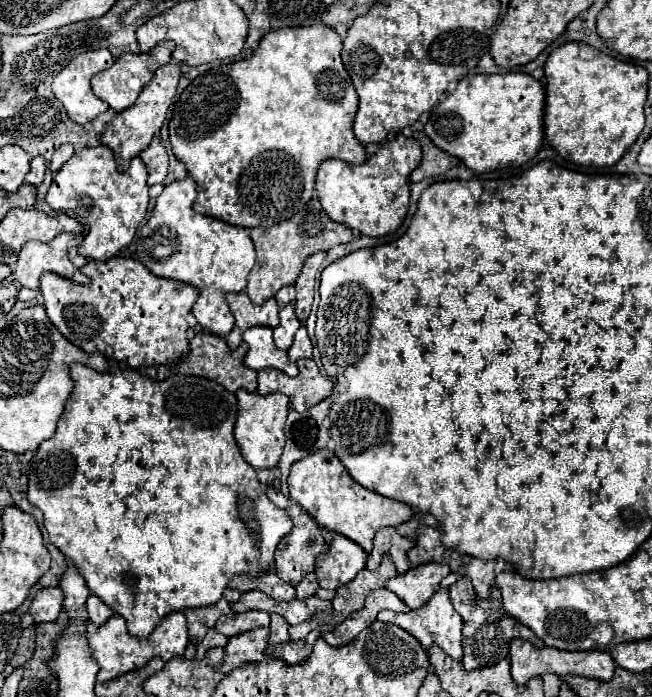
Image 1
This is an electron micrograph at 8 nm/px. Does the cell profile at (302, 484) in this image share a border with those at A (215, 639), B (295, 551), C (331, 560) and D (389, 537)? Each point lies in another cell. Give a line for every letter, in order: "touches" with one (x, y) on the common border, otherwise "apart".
A: apart
B: touches (311, 516)
C: touches (350, 539)
D: touches (375, 534)

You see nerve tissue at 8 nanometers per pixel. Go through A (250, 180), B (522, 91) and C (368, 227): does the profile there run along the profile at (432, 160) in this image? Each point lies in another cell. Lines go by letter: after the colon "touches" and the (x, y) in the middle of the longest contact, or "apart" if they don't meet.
A: apart
B: touches (440, 147)
C: touches (420, 159)

